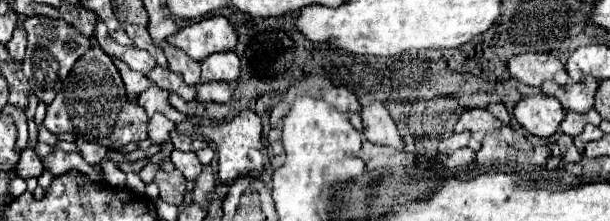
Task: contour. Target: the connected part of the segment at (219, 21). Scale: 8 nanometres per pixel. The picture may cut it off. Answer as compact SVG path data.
M226 17L202 19L194 25L178 29L172 37L166 39L170 45L182 49L194 61L202 61L210 53L230 51L236 45L236 33Z

